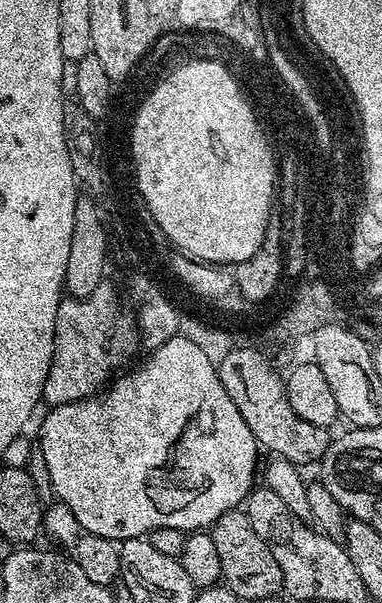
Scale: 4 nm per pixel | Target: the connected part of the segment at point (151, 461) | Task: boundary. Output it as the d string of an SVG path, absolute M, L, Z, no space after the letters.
M177 334L171 337L171 341L159 345L159 349L148 352L144 357L146 359L130 375L122 374L104 394L98 393L74 403L50 406L45 420L41 423L39 446L43 451L44 460L47 461L54 496L71 509L82 532L118 541L139 539L160 527L179 529L186 533L212 528L213 522L223 517L223 513L240 508L244 504L245 498L255 486L253 478L256 475L258 478L259 475L259 463L257 467L259 444L255 433L247 429L247 421L243 421L243 413L239 413L239 409L235 409L235 401L227 397L227 389L223 389L220 374L216 372L215 365L207 358L196 338Z

